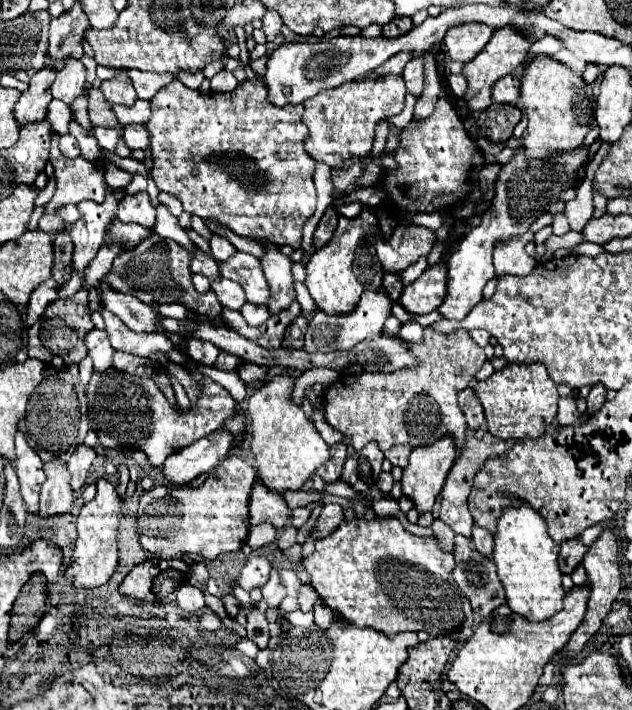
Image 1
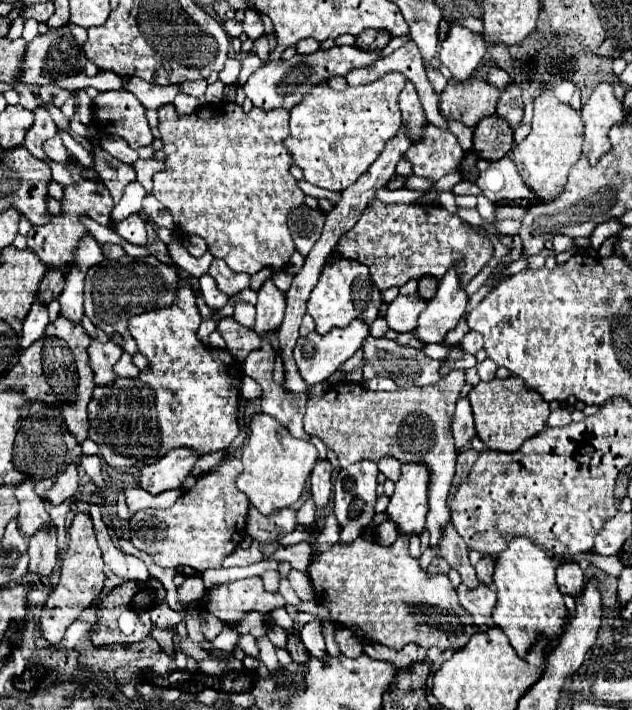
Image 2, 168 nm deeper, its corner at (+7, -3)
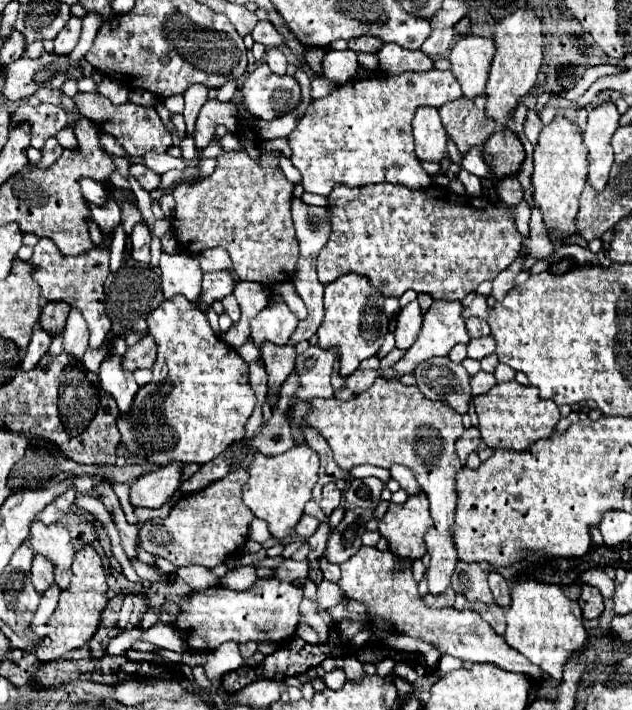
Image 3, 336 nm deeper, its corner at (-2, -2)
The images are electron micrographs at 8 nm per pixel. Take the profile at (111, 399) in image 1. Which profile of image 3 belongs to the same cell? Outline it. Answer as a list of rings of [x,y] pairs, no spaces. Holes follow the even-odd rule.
[[[185,296],[165,300],[147,316],[147,324],[149,334],[157,342],[153,382],[137,392],[131,412],[119,418],[117,426],[121,432],[121,442],[129,454],[141,456],[161,466],[173,460],[183,464],[211,462],[233,442],[245,438],[245,424],[255,408],[255,392],[247,382],[247,364],[241,360],[237,350],[227,346],[213,332],[207,316]]]

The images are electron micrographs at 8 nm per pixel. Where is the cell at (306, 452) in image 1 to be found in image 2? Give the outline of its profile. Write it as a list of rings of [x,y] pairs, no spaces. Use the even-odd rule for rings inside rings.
[[[254,413],[250,419],[248,445],[242,447],[244,471],[238,477],[238,489],[246,493],[248,501],[264,515],[276,509],[292,507],[300,499],[306,479],[316,461],[318,451],[310,441],[292,437],[288,429],[274,417],[268,417],[266,413]]]

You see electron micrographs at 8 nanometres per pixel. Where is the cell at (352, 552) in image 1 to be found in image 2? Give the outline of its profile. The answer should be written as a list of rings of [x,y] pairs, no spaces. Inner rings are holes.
[[[364,537],[348,545],[334,543],[328,551],[312,555],[308,575],[316,591],[316,601],[330,611],[330,619],[336,625],[352,629],[360,639],[376,641],[396,651],[400,651],[408,643],[416,643],[426,649],[438,647],[442,651],[460,649],[478,631],[472,617],[458,603],[454,585],[450,583],[448,575],[432,575],[426,569],[422,569],[420,559],[408,553],[406,537],[398,537],[390,547],[382,547],[374,539]]]

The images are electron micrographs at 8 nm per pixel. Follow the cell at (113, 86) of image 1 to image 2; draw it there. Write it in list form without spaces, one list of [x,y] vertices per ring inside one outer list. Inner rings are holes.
[[[126,89],[100,91],[92,101],[96,127],[106,135],[122,137],[132,149],[152,143],[142,103]]]

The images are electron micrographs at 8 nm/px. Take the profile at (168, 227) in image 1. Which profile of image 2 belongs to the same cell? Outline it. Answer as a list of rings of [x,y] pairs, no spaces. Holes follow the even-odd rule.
[[[204,273],[198,281],[200,281],[200,291],[202,291],[202,295],[204,295],[204,299],[206,299],[210,309],[218,311],[218,309],[222,309],[228,303],[228,295],[218,289],[216,281],[208,273]]]

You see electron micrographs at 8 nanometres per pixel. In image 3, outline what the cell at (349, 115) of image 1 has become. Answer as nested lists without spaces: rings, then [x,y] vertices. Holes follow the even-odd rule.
[[[435,68],[399,76],[353,78],[341,84],[329,96],[313,100],[287,138],[291,162],[301,174],[301,186],[305,192],[321,196],[327,196],[339,184],[357,188],[389,182],[413,190],[427,188],[431,178],[415,156],[411,120],[421,106],[441,108],[457,98],[461,98],[461,88],[455,76],[449,70],[441,72]]]

